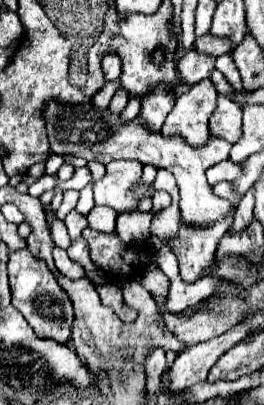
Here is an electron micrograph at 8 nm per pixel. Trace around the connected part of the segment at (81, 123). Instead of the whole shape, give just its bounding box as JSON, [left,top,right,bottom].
[43,100,231,226]

